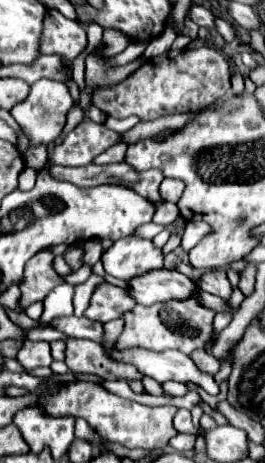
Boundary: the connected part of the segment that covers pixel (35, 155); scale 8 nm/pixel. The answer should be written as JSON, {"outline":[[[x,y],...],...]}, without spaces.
{"outline":[[[29,144],[29,148],[23,152],[25,164],[33,170],[41,170],[47,164],[47,146],[45,144]]]}

